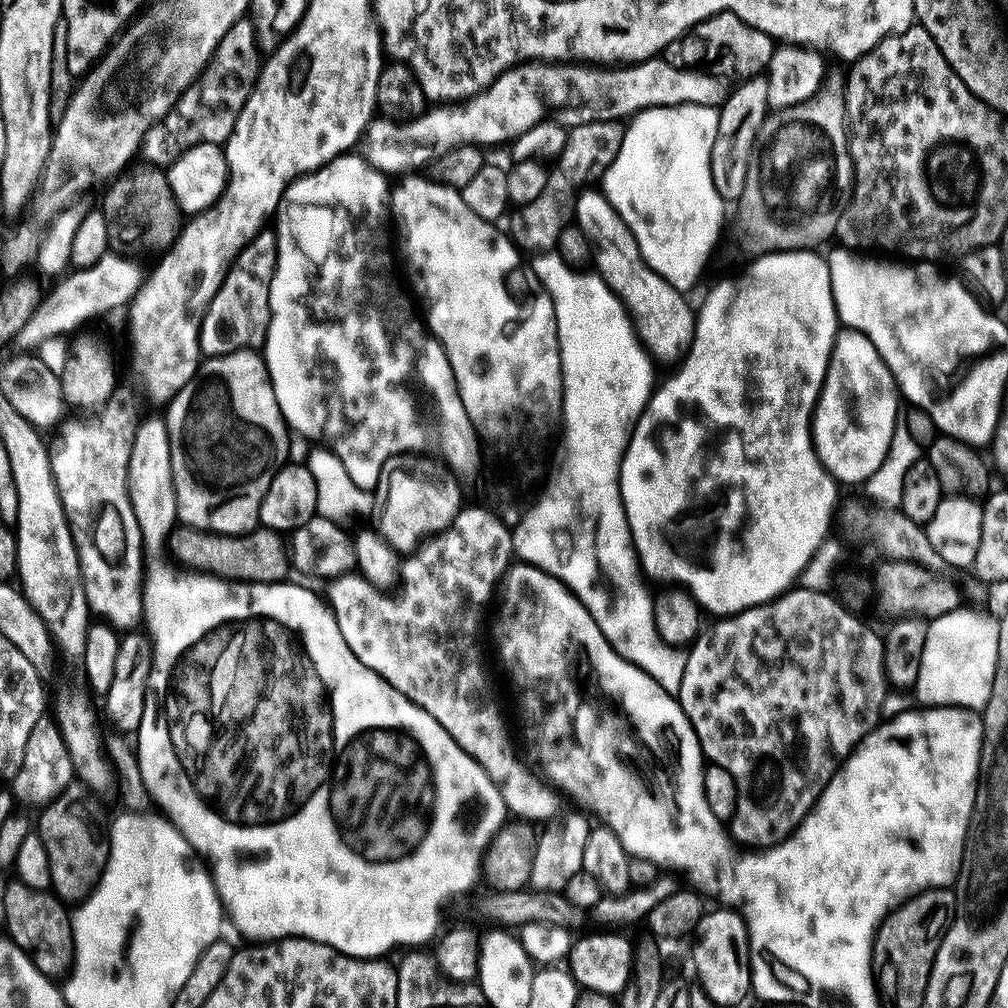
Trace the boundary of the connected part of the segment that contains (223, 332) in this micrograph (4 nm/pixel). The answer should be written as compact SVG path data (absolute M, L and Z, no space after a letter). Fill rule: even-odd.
M265 230L240 249L232 267L224 274L200 324L200 346L205 353L227 349L239 336L263 337L270 322L270 282L276 269L276 234Z

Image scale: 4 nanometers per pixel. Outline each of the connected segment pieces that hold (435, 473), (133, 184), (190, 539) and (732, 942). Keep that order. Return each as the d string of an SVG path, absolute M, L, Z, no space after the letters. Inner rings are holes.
M420 464L413 472L392 467L385 467L380 473L380 482L374 489L374 504L378 512L380 508L378 531L381 538L397 553L411 554L427 537L443 532L460 512L462 484L451 471L443 467L435 468L432 464Z
M133 167L132 176L124 174L111 185L108 197L102 205L105 213L114 217L114 224L120 227L120 240L124 244L141 244L144 248L167 250L180 235L182 209L168 184L167 175L159 167Z
M191 526L183 527L180 531L175 533L174 544L176 540L181 554L188 560L197 560L200 563L197 565L213 573L237 582L271 583L283 581L287 577L284 576L288 572L285 537L273 528L258 526L243 536L222 536L218 532L197 530Z
M716 906L716 909L705 911L700 923L694 929L696 941L692 944L692 968L696 971L698 986L717 1006L740 1004L752 992L752 967L748 961L748 928L739 911L728 906Z

